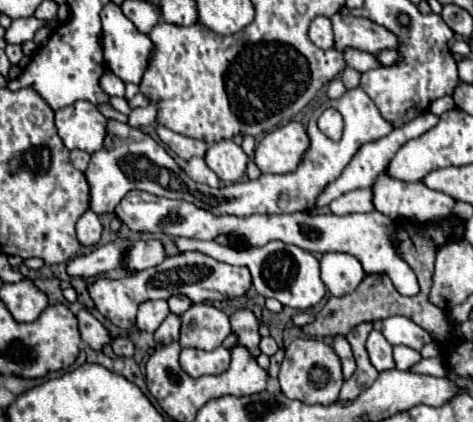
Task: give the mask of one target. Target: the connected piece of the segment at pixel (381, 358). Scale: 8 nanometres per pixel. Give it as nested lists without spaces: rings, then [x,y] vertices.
[[[373,330],[373,332],[369,334],[369,338],[367,338],[365,348],[367,348],[367,354],[369,354],[369,362],[371,362],[379,372],[393,368],[393,356],[391,356],[393,346],[385,340],[385,336],[383,336],[381,332]]]

